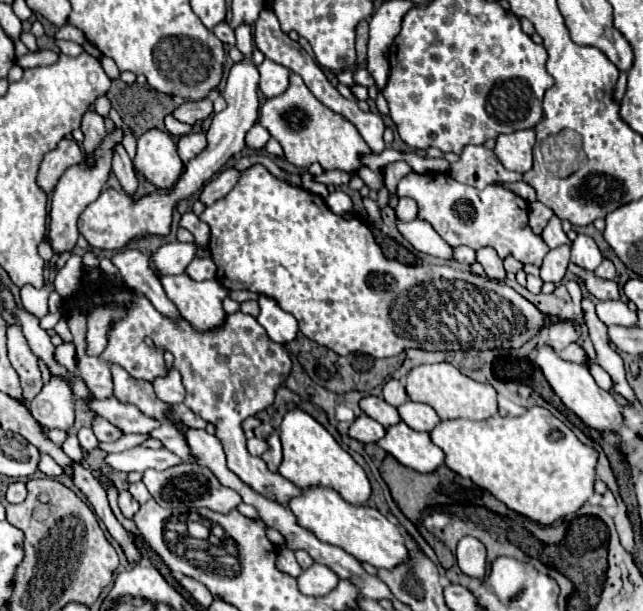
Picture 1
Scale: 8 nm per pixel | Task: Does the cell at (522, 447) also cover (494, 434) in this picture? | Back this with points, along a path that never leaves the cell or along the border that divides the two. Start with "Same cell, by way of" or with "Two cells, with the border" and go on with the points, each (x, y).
Same cell, by way of (507, 438)

